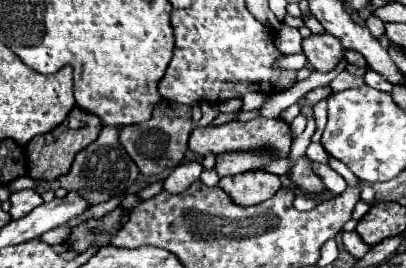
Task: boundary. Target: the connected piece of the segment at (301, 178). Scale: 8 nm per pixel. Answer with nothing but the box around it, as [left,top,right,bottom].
[290,158,326,196]

